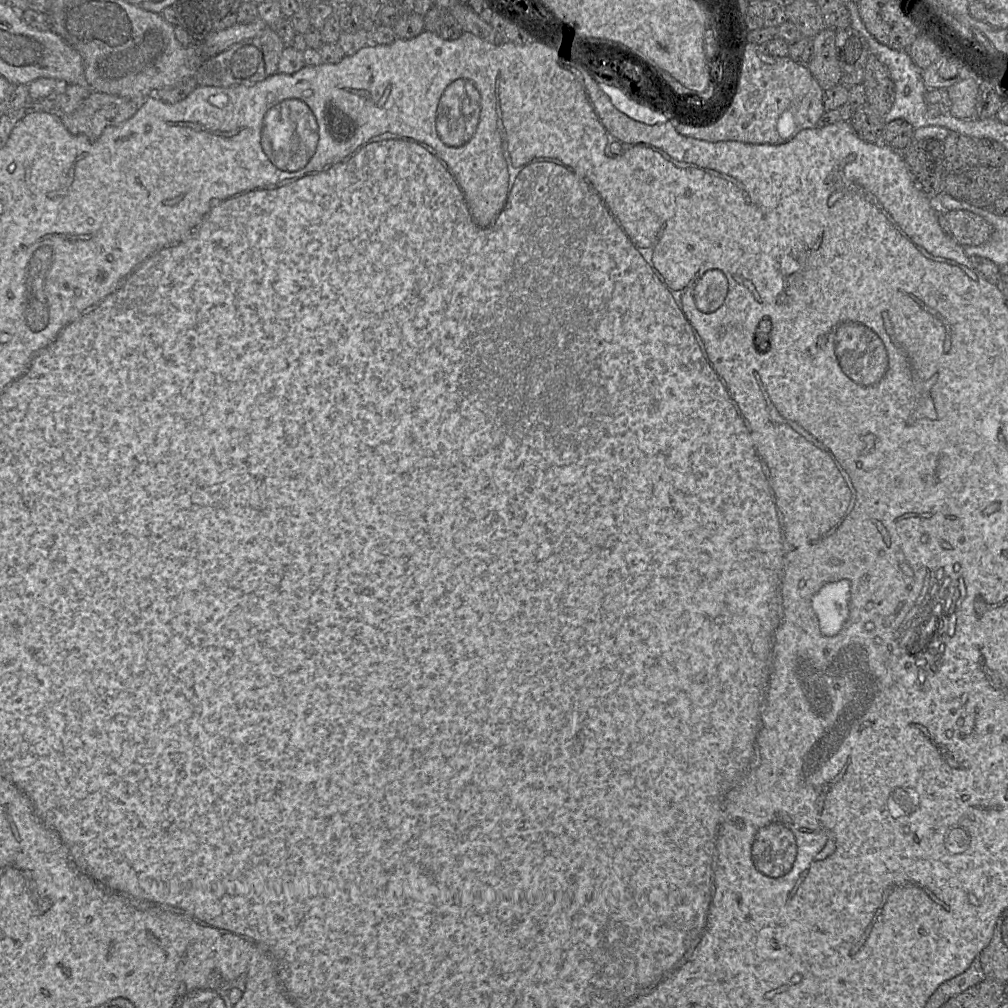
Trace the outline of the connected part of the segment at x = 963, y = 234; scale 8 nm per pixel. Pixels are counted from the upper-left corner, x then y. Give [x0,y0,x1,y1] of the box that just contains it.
[941,210,993,246]

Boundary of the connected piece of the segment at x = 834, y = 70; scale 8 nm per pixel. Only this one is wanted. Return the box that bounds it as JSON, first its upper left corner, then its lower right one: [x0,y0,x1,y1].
[807,28,841,91]

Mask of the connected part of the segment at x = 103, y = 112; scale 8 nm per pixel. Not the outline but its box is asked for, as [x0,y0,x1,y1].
[61,92,139,139]

